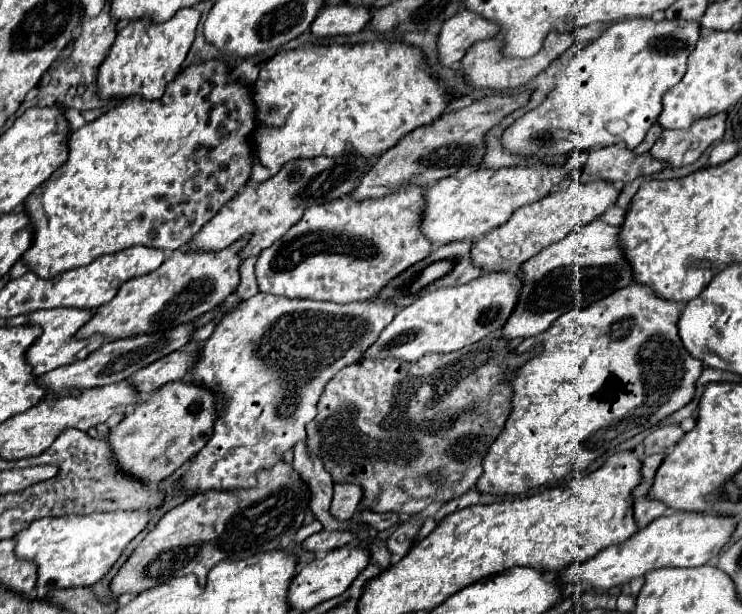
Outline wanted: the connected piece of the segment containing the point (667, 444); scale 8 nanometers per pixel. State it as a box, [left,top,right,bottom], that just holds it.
[645,425,685,455]

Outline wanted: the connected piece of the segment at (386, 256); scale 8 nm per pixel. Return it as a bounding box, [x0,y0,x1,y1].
[257,185,433,303]

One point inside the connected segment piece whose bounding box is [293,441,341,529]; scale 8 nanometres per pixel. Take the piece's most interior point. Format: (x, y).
(310, 468)

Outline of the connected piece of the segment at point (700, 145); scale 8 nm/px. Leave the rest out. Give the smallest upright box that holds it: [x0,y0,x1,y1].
[649,113,725,169]

